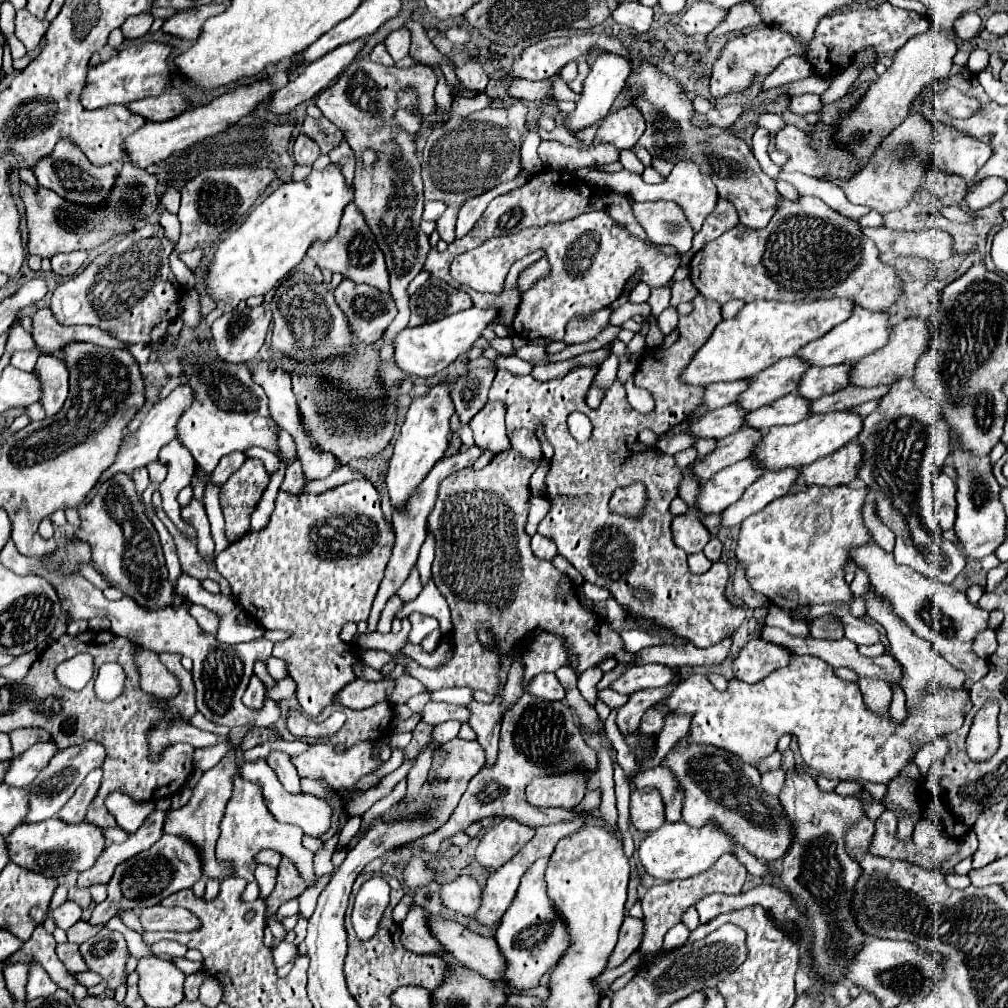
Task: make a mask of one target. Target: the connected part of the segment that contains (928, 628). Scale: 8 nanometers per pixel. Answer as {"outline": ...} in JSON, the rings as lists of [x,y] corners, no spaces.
{"outline":[[[875,542],[853,548],[853,552],[849,552],[849,562],[867,572],[873,592],[889,602],[891,612],[903,620],[905,626],[909,626],[919,638],[929,640],[941,658],[945,658],[953,668],[965,672],[971,682],[977,682],[983,676],[977,674],[977,668],[985,670],[985,662],[979,664],[977,656],[971,652],[971,642],[981,630],[987,628],[989,612],[969,604],[965,592],[955,590],[951,584],[945,586],[939,580],[929,580],[927,576],[897,564],[893,554],[887,554]]]}

